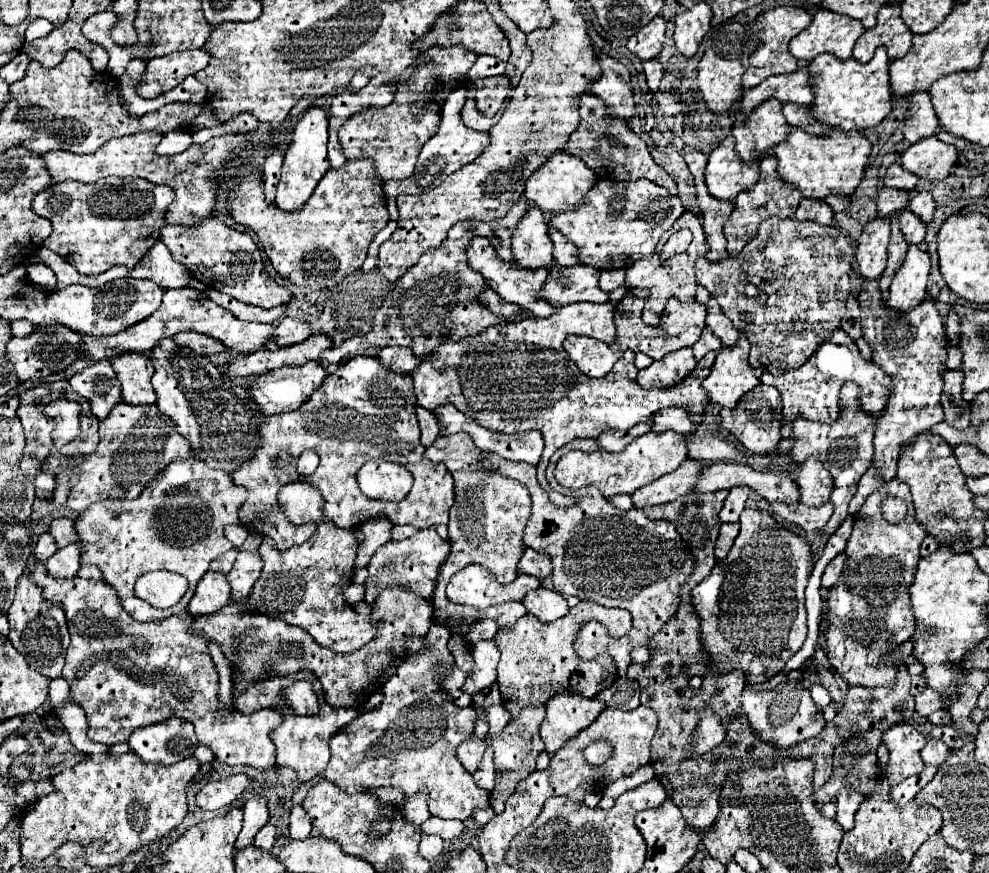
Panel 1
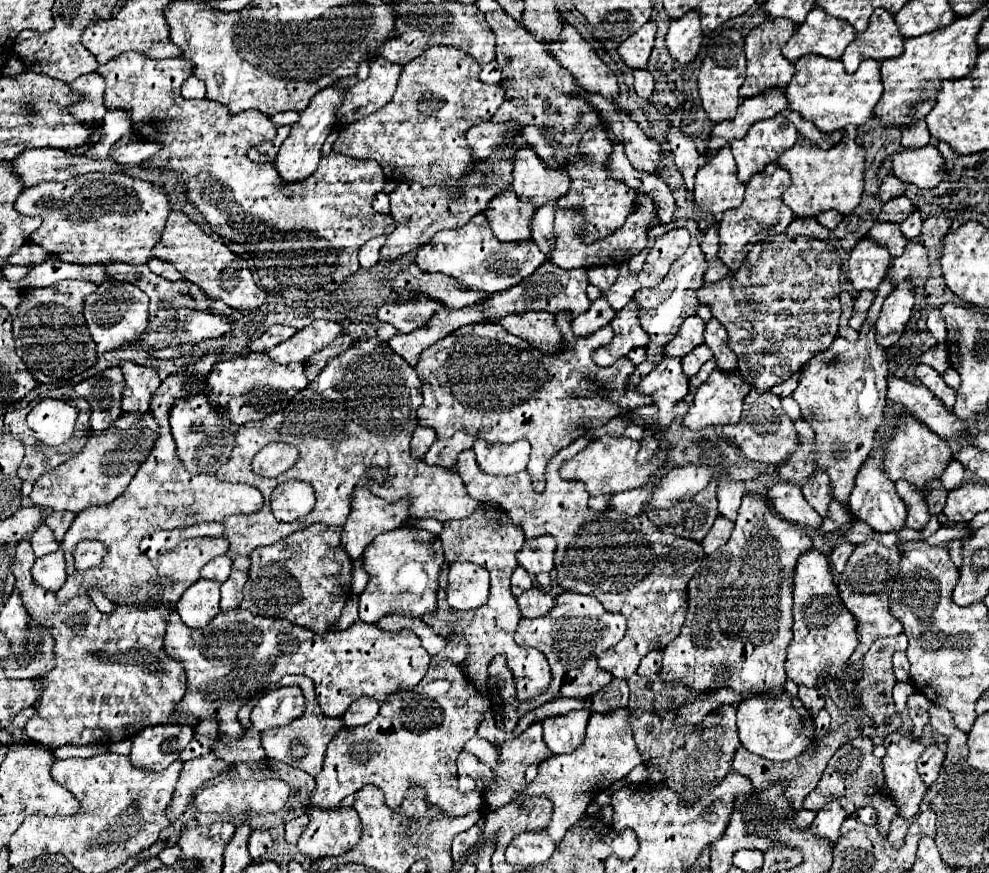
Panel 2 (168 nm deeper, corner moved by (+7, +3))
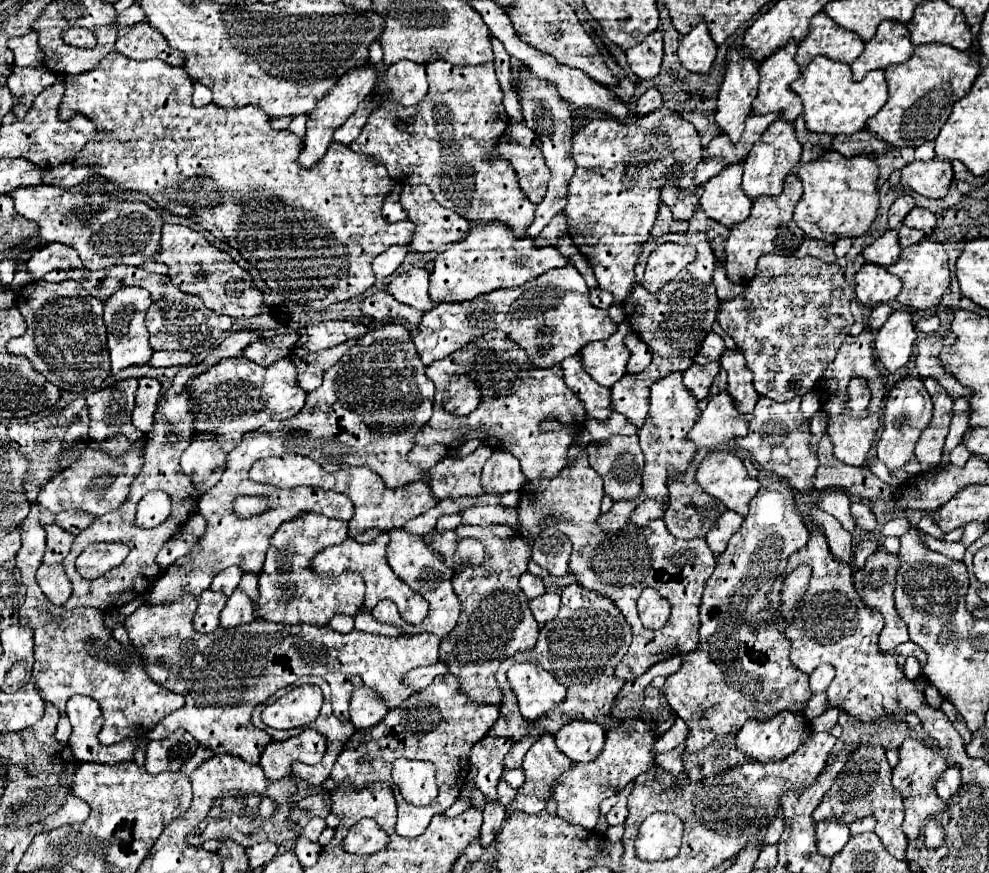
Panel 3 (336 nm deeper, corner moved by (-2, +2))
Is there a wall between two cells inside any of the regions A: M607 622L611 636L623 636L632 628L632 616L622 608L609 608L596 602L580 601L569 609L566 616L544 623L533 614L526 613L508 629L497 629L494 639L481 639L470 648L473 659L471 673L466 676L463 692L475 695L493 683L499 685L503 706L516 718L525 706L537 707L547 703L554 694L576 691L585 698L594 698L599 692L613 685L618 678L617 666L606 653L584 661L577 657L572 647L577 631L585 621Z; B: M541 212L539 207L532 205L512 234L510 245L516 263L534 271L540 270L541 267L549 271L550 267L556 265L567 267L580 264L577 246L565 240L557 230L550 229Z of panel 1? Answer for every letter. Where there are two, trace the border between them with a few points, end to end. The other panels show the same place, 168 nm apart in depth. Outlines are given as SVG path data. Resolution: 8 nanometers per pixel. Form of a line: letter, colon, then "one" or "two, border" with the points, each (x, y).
A: two, border (494, 639), (500, 652), (495, 669), (496, 682)
B: two, border (550, 229), (552, 257), (556, 264)

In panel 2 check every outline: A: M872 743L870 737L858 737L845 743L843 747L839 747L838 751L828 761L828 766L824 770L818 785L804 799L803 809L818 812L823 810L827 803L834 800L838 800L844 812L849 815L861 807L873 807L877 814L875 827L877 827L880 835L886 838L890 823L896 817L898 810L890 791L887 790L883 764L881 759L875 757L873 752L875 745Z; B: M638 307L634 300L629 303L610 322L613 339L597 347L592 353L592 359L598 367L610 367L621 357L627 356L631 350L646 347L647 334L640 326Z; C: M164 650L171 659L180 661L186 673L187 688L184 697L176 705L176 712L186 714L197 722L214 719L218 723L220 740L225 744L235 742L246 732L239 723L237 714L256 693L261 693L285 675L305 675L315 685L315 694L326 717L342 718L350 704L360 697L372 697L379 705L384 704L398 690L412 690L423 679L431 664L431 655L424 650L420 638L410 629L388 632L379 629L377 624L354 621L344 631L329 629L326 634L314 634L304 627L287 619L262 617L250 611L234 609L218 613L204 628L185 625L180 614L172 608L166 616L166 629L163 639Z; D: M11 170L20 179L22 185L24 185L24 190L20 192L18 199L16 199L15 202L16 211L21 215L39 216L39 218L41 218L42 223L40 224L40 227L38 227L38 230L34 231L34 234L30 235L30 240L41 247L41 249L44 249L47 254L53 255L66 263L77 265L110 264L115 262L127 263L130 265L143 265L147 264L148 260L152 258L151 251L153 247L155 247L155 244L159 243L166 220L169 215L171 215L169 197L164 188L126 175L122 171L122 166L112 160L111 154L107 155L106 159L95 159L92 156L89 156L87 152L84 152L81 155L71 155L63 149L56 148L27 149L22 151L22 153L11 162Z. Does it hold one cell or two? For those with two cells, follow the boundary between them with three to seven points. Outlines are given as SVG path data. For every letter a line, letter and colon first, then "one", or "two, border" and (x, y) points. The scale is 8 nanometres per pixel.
A: one
B: one
C: one
D: two, border (121, 171), (88, 172), (71, 176), (61, 181), (42, 181), (24, 188)

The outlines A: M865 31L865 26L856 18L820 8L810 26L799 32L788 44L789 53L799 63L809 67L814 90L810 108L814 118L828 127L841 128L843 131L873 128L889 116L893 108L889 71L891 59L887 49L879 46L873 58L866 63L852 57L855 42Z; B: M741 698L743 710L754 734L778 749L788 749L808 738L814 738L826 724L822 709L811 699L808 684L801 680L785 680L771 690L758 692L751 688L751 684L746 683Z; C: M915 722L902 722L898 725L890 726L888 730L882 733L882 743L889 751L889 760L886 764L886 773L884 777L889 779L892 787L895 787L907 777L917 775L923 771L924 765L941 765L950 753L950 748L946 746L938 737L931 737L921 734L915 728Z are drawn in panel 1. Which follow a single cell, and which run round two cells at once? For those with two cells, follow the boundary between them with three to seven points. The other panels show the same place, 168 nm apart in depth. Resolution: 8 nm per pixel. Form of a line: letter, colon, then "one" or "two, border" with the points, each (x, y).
A: two, border (851, 57), (841, 59), (831, 52), (826, 52), (816, 55), (807, 64)
B: one
C: two, border (928, 736), (919, 750), (924, 764)

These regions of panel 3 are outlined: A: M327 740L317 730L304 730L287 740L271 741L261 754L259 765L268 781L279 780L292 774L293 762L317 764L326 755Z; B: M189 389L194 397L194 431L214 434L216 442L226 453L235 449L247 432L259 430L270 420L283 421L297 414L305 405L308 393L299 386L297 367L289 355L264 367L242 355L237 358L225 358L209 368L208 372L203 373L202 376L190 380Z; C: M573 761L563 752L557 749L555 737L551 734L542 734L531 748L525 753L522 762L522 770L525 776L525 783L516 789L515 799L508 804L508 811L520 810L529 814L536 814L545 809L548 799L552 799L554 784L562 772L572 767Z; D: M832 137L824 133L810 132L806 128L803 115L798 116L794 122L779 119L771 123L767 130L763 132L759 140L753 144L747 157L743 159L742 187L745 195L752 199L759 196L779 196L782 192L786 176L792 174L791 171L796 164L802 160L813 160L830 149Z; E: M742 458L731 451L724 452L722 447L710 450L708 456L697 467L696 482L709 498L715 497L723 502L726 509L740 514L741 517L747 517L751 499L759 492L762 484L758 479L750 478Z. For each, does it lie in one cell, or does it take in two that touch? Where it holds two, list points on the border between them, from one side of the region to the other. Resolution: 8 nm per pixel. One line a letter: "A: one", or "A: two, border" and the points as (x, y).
A: one
B: one
C: one
D: two, border (792, 122), (796, 138), (801, 146), (800, 156), (803, 159)
E: one

